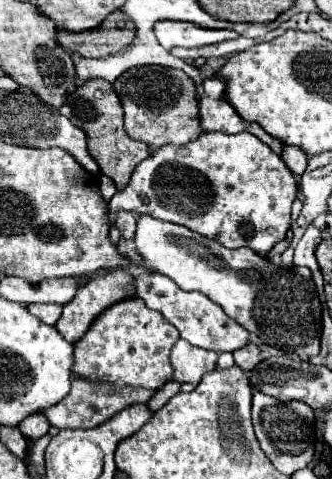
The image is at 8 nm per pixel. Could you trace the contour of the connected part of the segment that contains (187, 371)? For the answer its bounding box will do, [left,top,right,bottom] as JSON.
[169,339,217,385]

